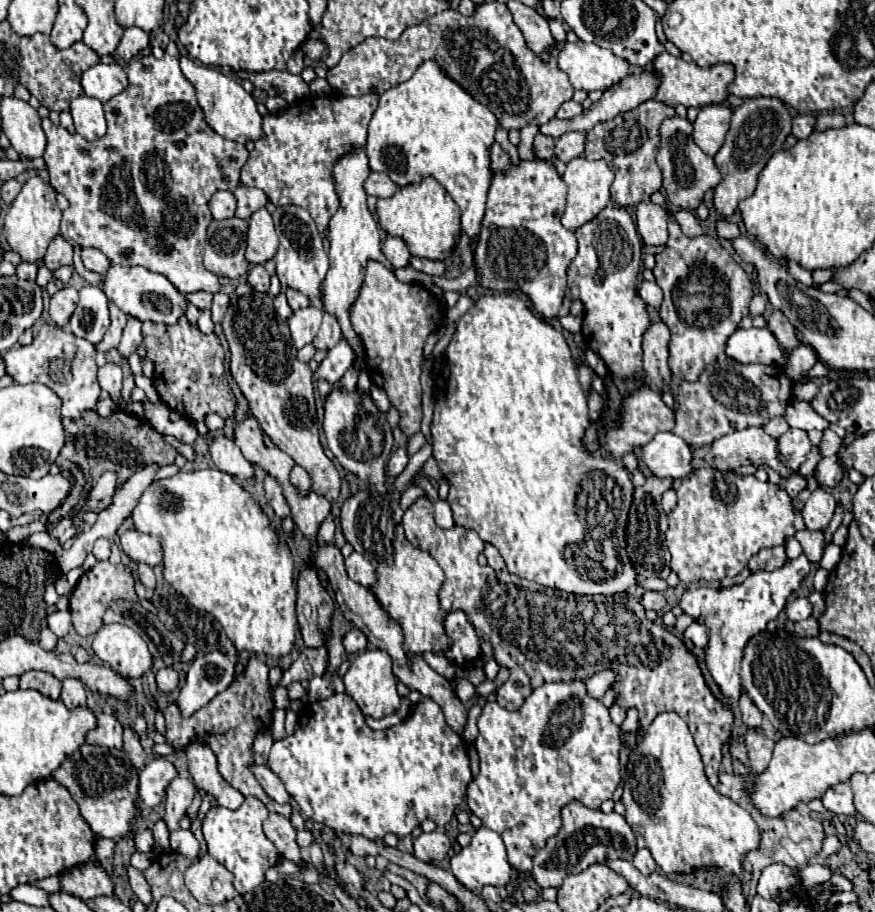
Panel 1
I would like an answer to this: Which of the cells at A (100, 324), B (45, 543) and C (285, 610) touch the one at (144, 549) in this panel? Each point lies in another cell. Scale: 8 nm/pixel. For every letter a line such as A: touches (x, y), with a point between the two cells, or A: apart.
A: apart
B: apart
C: touches (155, 538)

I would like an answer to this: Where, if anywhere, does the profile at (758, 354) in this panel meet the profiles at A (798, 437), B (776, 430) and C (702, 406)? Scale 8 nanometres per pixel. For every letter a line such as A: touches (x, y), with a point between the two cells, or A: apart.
A: apart
B: apart
C: touches (743, 363)

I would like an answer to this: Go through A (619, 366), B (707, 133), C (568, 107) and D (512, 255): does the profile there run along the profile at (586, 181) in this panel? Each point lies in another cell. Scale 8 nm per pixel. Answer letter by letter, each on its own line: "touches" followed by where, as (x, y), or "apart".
A: touches (592, 218)
B: apart
C: apart
D: touches (565, 207)

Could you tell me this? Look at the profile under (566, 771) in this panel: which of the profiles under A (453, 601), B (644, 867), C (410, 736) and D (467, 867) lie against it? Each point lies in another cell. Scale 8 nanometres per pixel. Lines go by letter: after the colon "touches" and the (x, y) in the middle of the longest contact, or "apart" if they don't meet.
A: touches (536, 688)
B: apart
C: touches (466, 788)
D: touches (501, 840)

